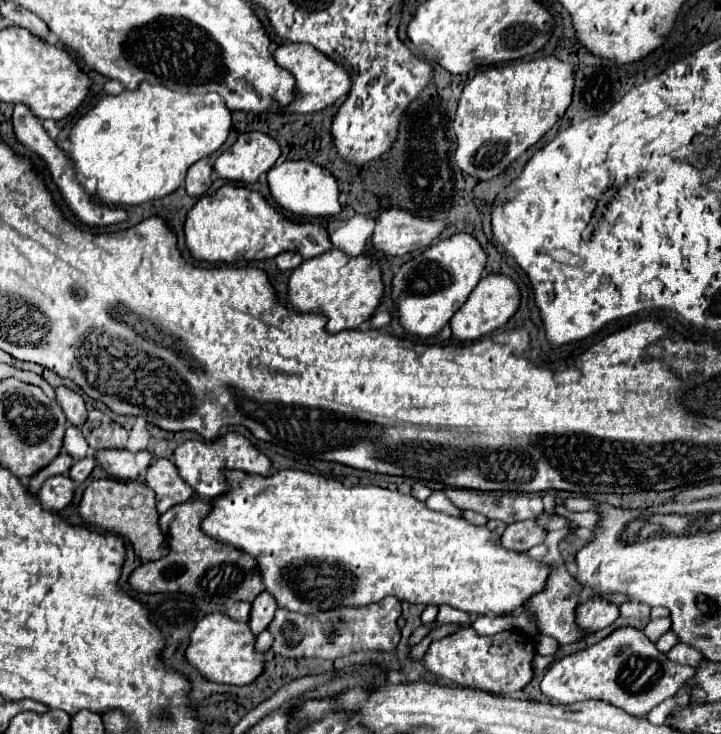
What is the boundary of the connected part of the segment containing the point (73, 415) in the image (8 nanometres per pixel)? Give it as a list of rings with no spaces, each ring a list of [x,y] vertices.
[[[56,387],[56,401],[60,403],[66,419],[72,425],[76,425],[76,427],[82,427],[84,425],[88,413],[86,413],[84,399],[76,391],[72,391],[68,387]]]

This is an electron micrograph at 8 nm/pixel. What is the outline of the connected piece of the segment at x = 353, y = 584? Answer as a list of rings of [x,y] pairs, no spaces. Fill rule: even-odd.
[[[224,469],[224,479],[226,479],[228,491],[210,501],[210,513],[202,519],[202,529],[214,541],[220,541],[220,543],[232,545],[244,553],[250,553],[258,563],[258,571],[260,571],[266,591],[276,599],[278,607],[284,607],[288,611],[296,611],[302,615],[314,615],[314,613],[326,613],[336,607],[362,607],[362,605],[376,603],[376,601],[384,599],[386,595],[394,595],[398,599],[406,599],[408,603],[424,603],[424,605],[446,603],[454,609],[474,613],[474,615],[508,615],[508,613],[520,609],[526,603],[526,599],[530,599],[534,593],[544,589],[544,583],[548,579],[548,565],[528,559],[526,553],[506,551],[500,545],[500,535],[496,535],[494,531],[486,529],[486,527],[470,525],[462,517],[452,517],[446,513],[432,511],[422,501],[414,499],[412,495],[402,495],[398,491],[382,489],[376,485],[346,487],[338,479],[322,477],[322,475],[298,471],[298,469],[286,469],[286,471],[282,469],[282,471],[276,471],[268,477],[252,475],[252,473],[244,473],[244,471],[236,471],[236,469]]]

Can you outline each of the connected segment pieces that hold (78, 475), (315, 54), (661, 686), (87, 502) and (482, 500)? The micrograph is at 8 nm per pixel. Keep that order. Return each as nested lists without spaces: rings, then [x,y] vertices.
[[[88,455],[88,457],[84,457],[84,459],[80,459],[80,461],[76,461],[76,463],[72,465],[72,469],[70,469],[68,477],[70,477],[74,483],[82,483],[82,481],[92,473],[94,465],[96,465],[94,457],[92,457],[92,455]]]
[[[308,43],[280,45],[274,51],[274,61],[280,67],[284,67],[286,71],[290,71],[294,75],[294,79],[296,79],[294,101],[290,105],[286,105],[286,109],[282,109],[282,113],[312,113],[312,111],[320,111],[324,107],[334,105],[340,97],[348,95],[350,77],[348,77],[348,73],[344,73],[344,67],[340,67],[338,63],[334,63],[330,57],[326,57],[324,53],[320,53],[318,49],[314,49]]]
[[[620,627],[596,645],[558,659],[546,671],[540,689],[548,699],[564,705],[588,699],[604,699],[632,715],[646,715],[664,699],[674,697],[684,681],[692,677],[692,671],[694,667],[690,665],[668,661],[666,655],[660,653],[640,629]]]
[[[96,479],[92,485],[86,487],[80,503],[78,503],[78,515],[82,521],[100,527],[108,533],[120,535],[128,539],[134,547],[134,553],[140,557],[142,563],[156,561],[168,553],[166,537],[158,529],[158,513],[154,505],[154,493],[144,485],[138,483],[138,493],[132,495],[130,483],[124,481],[112,481],[112,479]]]
[[[444,489],[442,491],[458,509],[472,509],[488,519],[500,519],[504,523],[516,523],[534,519],[542,511],[542,499],[534,495],[500,495],[494,491],[474,489]]]

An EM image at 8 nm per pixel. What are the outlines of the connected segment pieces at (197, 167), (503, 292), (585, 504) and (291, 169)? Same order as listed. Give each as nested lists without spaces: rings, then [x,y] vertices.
[[[200,159],[196,161],[186,175],[186,191],[188,195],[204,195],[212,185],[212,167],[208,163],[208,159]]]
[[[488,275],[476,285],[476,289],[470,293],[468,301],[450,319],[452,337],[460,343],[466,343],[466,341],[476,341],[484,335],[490,335],[498,327],[506,325],[506,321],[518,311],[518,305],[520,305],[518,285],[512,279],[508,279],[506,275]]]
[[[568,498],[564,501],[564,506],[573,512],[593,511],[597,512],[597,502],[587,498]]]
[[[286,161],[268,171],[268,187],[272,199],[286,211],[296,215],[338,215],[338,183],[332,173],[310,163],[310,161]]]

